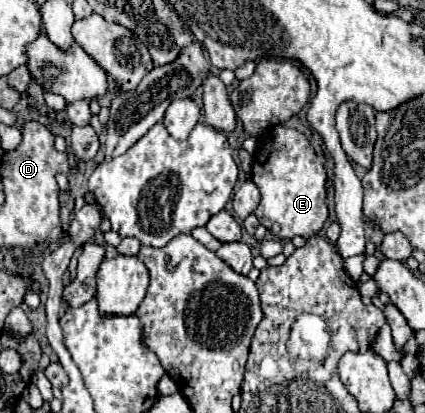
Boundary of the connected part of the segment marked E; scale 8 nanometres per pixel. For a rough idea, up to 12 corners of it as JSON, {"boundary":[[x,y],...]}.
{"boundary":[[285,125],[259,139],[255,215],[279,239],[329,217],[325,159]]}

